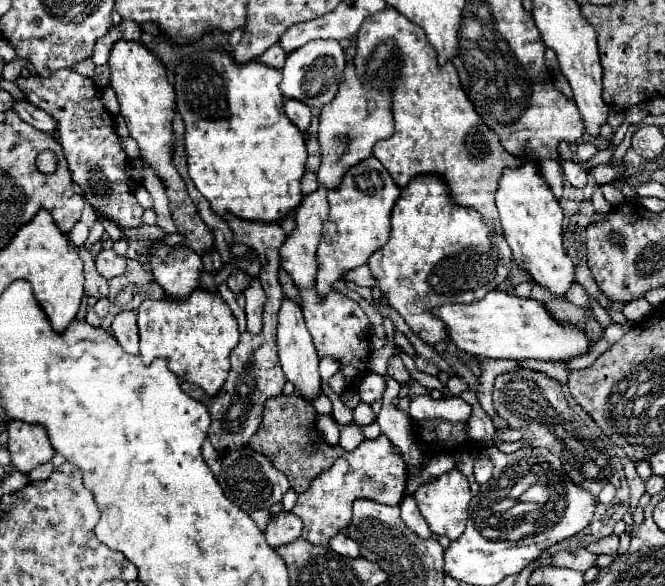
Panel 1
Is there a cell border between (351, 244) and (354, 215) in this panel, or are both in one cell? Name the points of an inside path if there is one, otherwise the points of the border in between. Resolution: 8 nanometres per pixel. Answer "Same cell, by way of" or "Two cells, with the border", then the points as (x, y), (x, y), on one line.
Same cell, by way of (358, 230)

